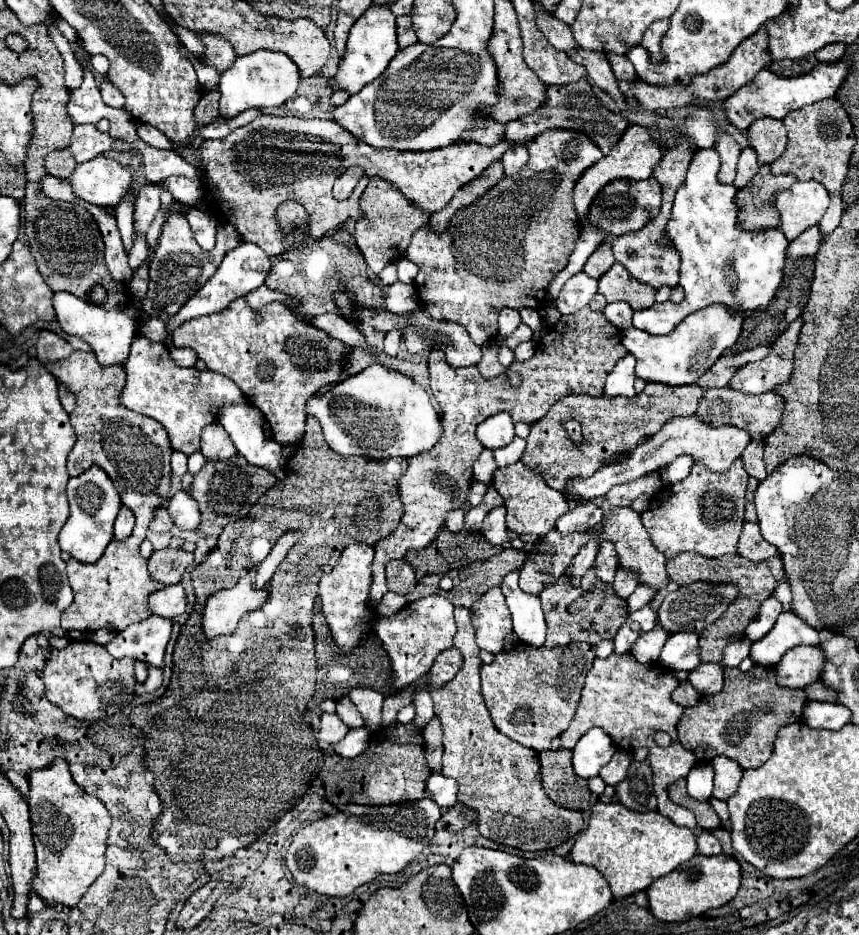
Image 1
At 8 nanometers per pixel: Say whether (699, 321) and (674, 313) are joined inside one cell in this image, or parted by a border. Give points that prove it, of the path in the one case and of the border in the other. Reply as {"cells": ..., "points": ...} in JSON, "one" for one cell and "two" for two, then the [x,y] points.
{"cells":"two","points":[[657,335],[666,335],[673,332],[674,328],[677,328],[680,322],[685,320],[690,314],[703,310],[712,304],[720,303]]}

